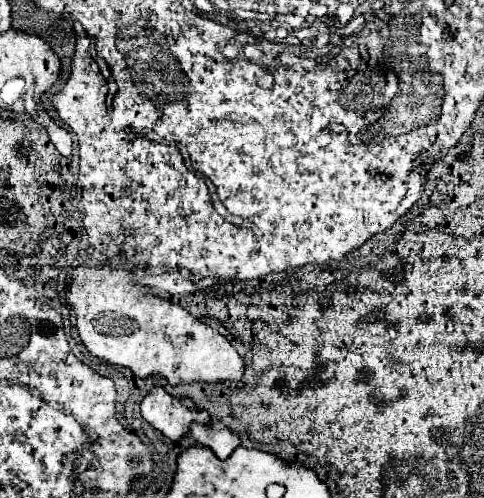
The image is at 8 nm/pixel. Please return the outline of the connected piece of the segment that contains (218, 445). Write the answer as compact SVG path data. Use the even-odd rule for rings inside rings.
M214 421L212 425L192 423L190 437L194 437L200 445L212 449L218 459L226 459L240 445L240 437L220 421Z

